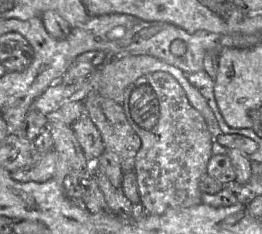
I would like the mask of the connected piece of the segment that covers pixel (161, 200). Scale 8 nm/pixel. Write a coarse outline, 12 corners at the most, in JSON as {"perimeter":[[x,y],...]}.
{"perimeter":[[163,71],[126,88],[147,214],[201,204],[216,140]]}

